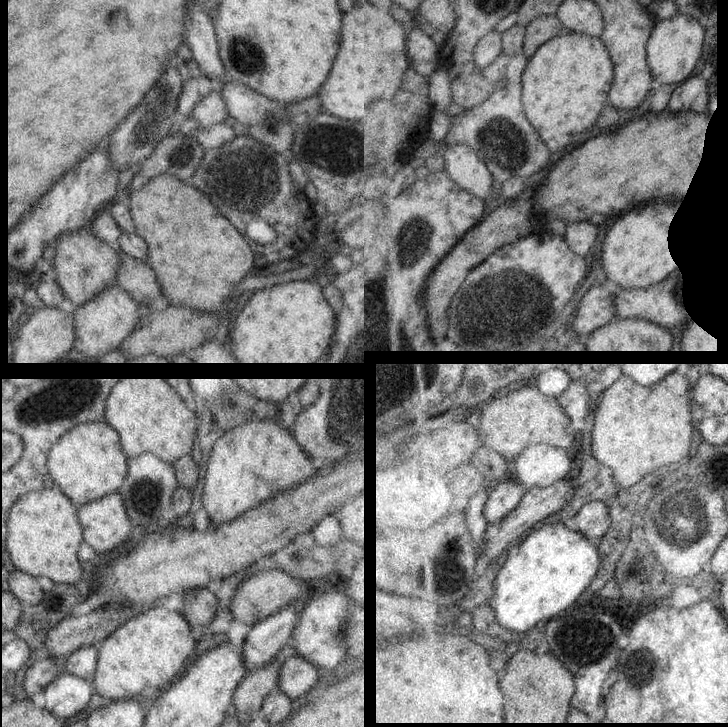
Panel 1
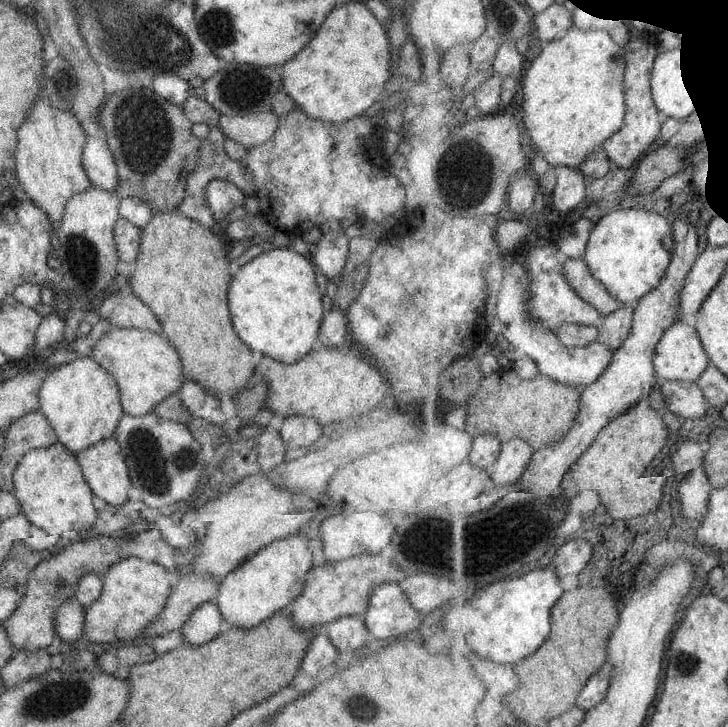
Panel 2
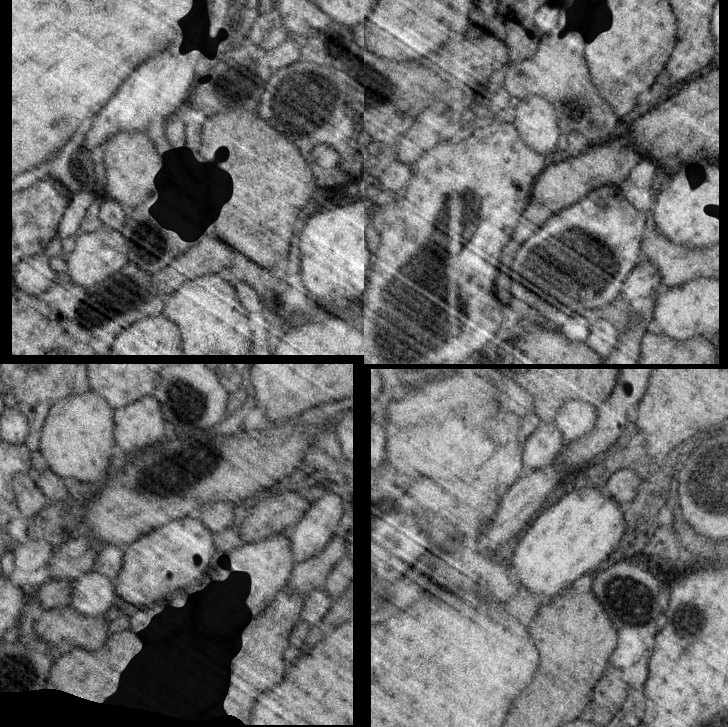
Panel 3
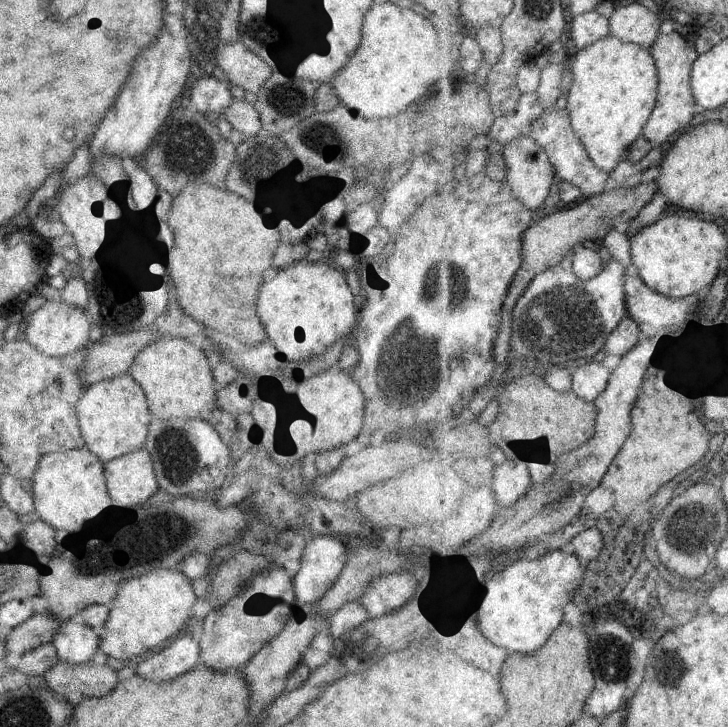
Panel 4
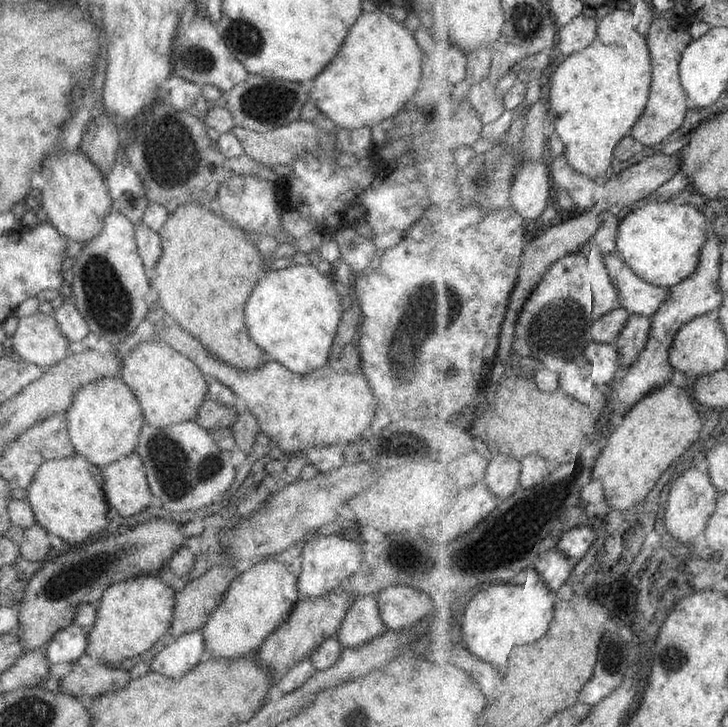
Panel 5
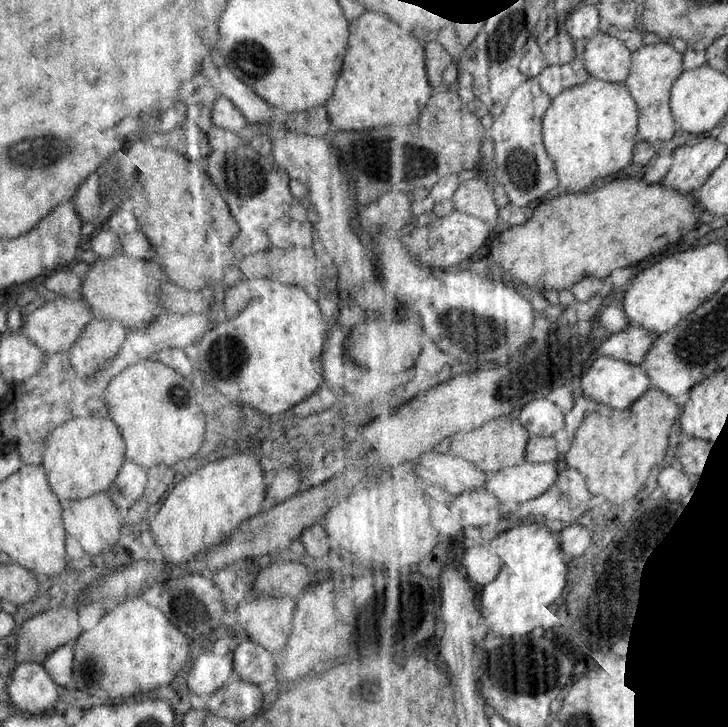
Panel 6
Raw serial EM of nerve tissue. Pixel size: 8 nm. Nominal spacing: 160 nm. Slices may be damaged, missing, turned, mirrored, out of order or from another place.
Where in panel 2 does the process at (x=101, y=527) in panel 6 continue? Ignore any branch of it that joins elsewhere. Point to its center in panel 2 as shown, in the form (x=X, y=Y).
(x=103, y=467)

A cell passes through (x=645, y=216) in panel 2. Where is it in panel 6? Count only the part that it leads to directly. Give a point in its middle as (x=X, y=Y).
(x=660, y=297)

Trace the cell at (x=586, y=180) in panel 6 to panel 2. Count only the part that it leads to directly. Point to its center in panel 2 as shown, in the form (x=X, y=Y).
(x=574, y=99)

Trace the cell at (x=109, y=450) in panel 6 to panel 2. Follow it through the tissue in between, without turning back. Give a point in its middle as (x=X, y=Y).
(x=79, y=400)

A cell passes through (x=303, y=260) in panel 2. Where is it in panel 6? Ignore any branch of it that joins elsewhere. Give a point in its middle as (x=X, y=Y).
(x=278, y=350)

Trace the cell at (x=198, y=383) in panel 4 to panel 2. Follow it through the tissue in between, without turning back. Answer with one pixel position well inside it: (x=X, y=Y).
(x=146, y=370)

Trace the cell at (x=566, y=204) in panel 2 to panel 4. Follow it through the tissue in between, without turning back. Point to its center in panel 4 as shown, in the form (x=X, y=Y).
(x=552, y=129)

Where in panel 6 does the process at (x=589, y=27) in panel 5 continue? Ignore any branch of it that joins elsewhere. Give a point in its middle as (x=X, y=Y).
(x=554, y=80)

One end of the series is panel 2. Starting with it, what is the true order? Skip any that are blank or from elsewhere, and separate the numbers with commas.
2, 5, 4, 3, 1, 6

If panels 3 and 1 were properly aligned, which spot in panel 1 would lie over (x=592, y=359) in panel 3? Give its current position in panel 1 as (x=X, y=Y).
(x=559, y=407)

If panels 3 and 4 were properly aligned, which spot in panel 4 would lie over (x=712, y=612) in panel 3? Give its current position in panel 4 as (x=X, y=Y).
(x=688, y=662)

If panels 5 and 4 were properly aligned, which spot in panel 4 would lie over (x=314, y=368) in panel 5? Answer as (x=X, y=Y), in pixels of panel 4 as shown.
(x=316, y=358)

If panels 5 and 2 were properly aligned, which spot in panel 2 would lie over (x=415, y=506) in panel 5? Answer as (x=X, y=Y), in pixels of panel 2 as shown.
(x=402, y=498)

